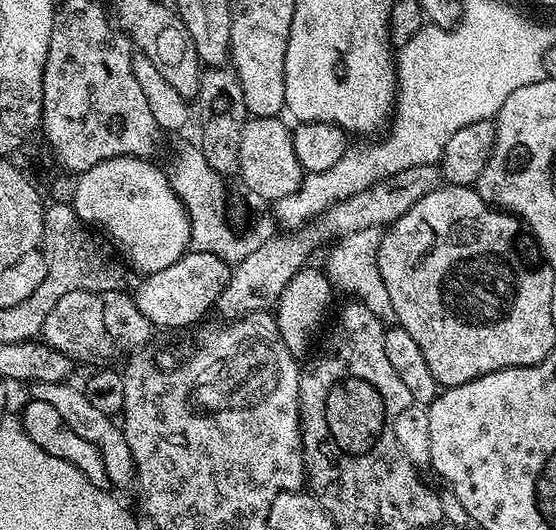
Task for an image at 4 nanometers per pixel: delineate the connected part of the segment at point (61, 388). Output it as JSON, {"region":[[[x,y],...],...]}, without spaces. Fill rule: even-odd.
{"region":[[[71,381],[62,382],[36,382],[33,385],[31,397],[38,402],[50,404],[57,412],[64,417],[64,422],[78,436],[96,446],[102,456],[102,462],[108,472],[108,481],[114,487],[132,486],[136,481],[136,465],[130,452],[130,444],[126,444],[126,436],[123,429],[113,419],[98,411],[91,404],[87,393],[76,386],[71,386]],[[116,423],[116,426],[115,424]]]}

